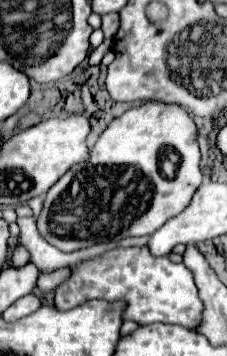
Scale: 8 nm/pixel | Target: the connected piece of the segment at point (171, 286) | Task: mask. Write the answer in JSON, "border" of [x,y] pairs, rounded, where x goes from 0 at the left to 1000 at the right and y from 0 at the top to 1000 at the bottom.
{"border":[[[511,691],[423,725],[326,742],[291,798],[256,803],[238,820],[238,860],[256,871],[308,871],[414,837],[467,848],[546,843],[555,865],[537,876],[537,899],[581,899],[608,916],[722,904],[855,927],[890,910],[899,854],[872,831],[846,764],[811,742],[767,742],[740,719],[678,725],[643,691]]]}

